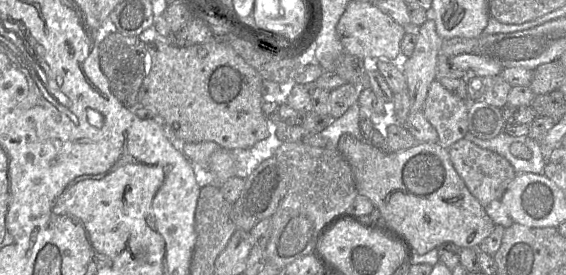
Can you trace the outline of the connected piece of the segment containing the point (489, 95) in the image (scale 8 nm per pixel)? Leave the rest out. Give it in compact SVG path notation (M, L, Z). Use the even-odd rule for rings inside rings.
M472 76L466 82L469 101L485 102L498 108L507 105L511 86L500 76Z

